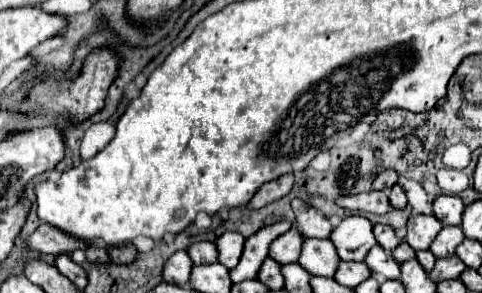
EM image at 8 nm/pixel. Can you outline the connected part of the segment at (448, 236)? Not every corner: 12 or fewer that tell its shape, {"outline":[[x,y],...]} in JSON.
{"outline":[[444,226],[430,252],[446,258],[466,236],[460,226]]}

